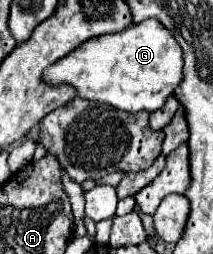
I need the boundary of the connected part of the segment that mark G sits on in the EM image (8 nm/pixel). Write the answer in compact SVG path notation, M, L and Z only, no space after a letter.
M147 19L125 31L89 39L89 43L83 43L77 51L71 51L45 69L41 79L51 87L71 85L75 87L77 97L87 101L107 103L129 113L153 113L165 105L165 99L173 95L175 87L181 83L183 55L181 47L177 47L177 41L165 27L159 27L155 19Z

